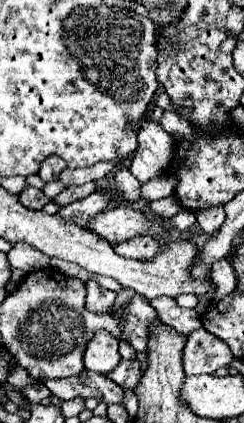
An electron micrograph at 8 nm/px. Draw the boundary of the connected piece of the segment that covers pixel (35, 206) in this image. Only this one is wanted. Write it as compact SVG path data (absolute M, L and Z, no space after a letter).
M26 186L20 194L18 194L20 202L32 210L41 210L50 200L44 196L44 192L40 188L34 186Z

